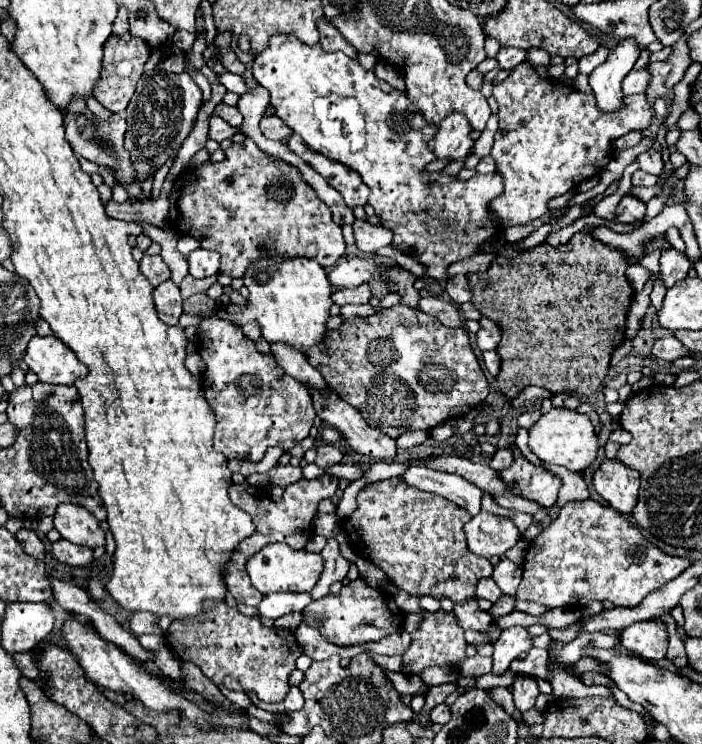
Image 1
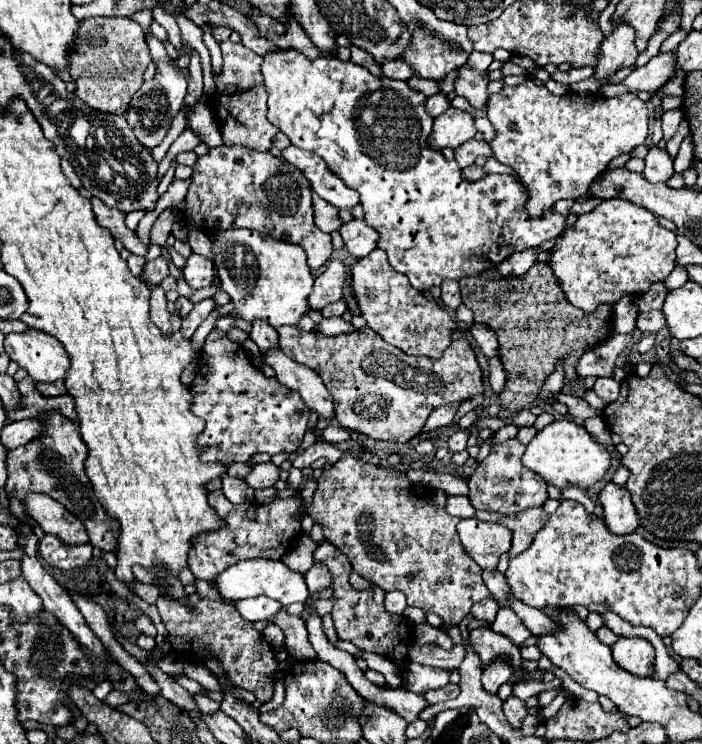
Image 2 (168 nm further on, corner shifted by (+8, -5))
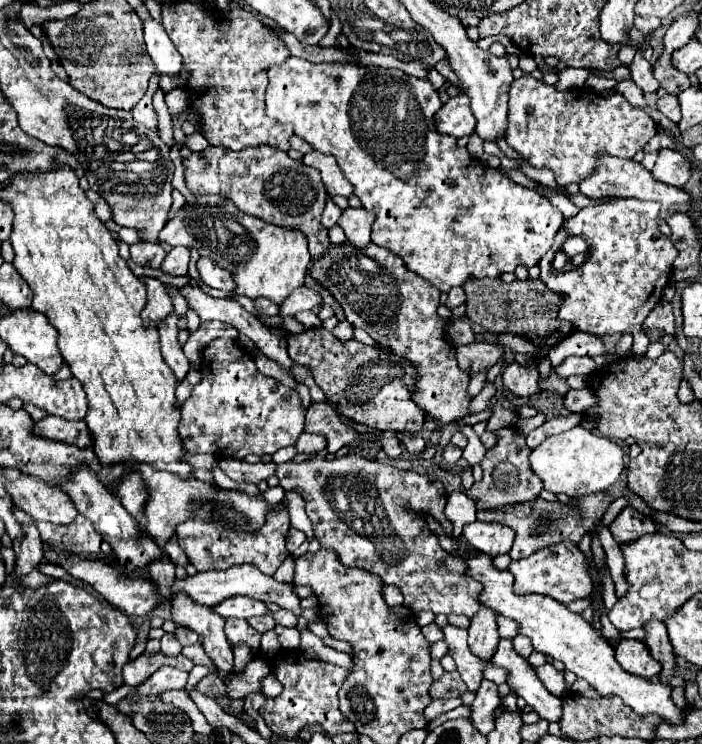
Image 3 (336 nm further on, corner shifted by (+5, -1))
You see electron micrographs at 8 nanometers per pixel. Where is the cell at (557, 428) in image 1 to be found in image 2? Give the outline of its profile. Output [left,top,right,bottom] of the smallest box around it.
[521,419,611,489]

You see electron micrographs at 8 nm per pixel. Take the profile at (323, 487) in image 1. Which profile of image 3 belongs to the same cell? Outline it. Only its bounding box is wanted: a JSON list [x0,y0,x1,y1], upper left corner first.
[176,502,290,575]

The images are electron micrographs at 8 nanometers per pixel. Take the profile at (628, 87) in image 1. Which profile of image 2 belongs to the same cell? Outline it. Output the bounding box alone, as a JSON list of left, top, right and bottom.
[601,53,675,97]

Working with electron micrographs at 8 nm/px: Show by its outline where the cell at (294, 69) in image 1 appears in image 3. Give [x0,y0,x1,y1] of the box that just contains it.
[266,57,564,293]

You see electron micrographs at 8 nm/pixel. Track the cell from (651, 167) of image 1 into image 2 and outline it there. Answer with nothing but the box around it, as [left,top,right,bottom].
[645,147,675,183]

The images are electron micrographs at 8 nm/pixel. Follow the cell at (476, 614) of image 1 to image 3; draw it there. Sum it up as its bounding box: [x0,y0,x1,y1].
[490,639,562,721]

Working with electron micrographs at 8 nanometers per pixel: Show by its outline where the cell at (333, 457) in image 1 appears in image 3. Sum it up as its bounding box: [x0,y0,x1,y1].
[296,433,326,453]

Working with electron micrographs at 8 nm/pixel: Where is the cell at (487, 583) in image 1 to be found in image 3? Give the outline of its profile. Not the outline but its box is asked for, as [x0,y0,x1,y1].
[468,605,500,661]

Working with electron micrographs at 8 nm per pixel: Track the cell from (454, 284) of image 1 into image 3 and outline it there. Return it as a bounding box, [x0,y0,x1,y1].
[446,287,466,309]

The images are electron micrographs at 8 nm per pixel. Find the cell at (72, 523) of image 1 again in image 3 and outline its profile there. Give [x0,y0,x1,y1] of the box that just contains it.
[6,475,78,525]

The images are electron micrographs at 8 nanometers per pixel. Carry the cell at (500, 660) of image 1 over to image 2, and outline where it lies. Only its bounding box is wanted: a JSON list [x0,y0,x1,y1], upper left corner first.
[483,661,513,693]

